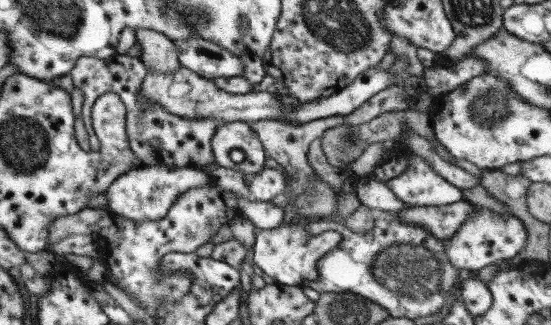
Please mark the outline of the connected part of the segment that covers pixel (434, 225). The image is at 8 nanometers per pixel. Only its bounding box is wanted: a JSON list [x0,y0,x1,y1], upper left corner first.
[396,199,474,241]

